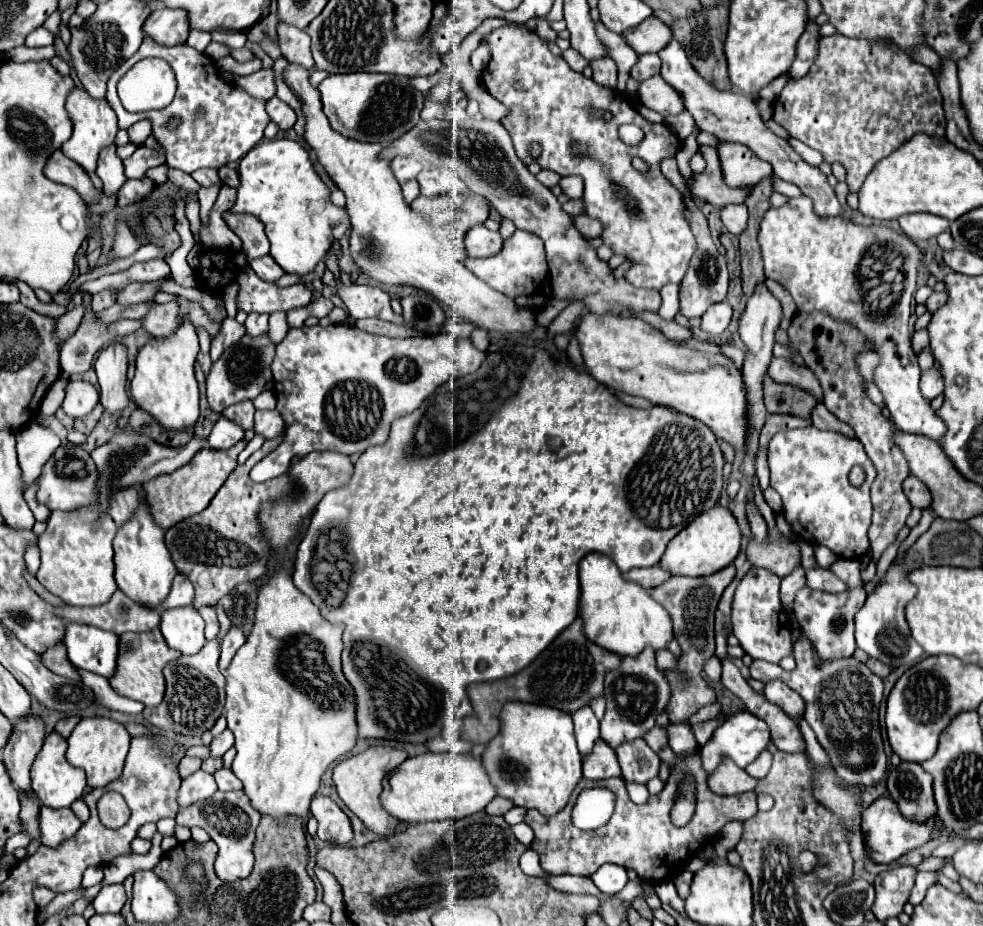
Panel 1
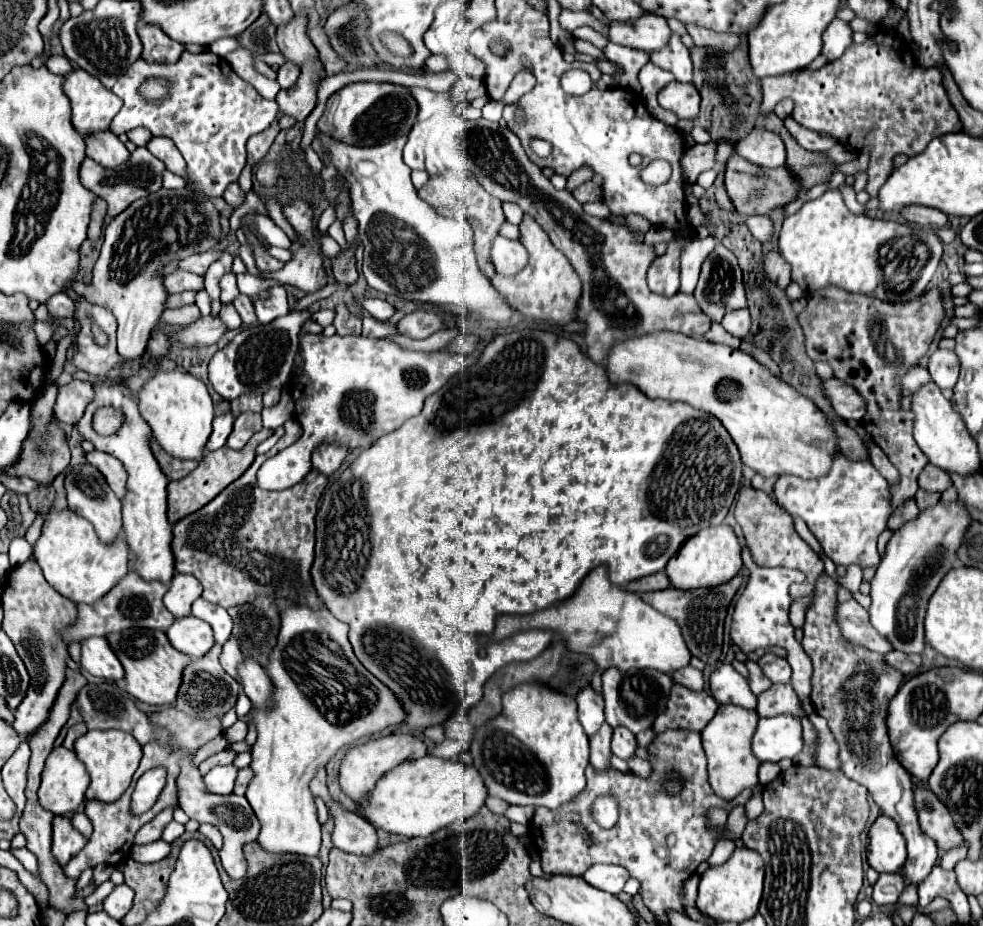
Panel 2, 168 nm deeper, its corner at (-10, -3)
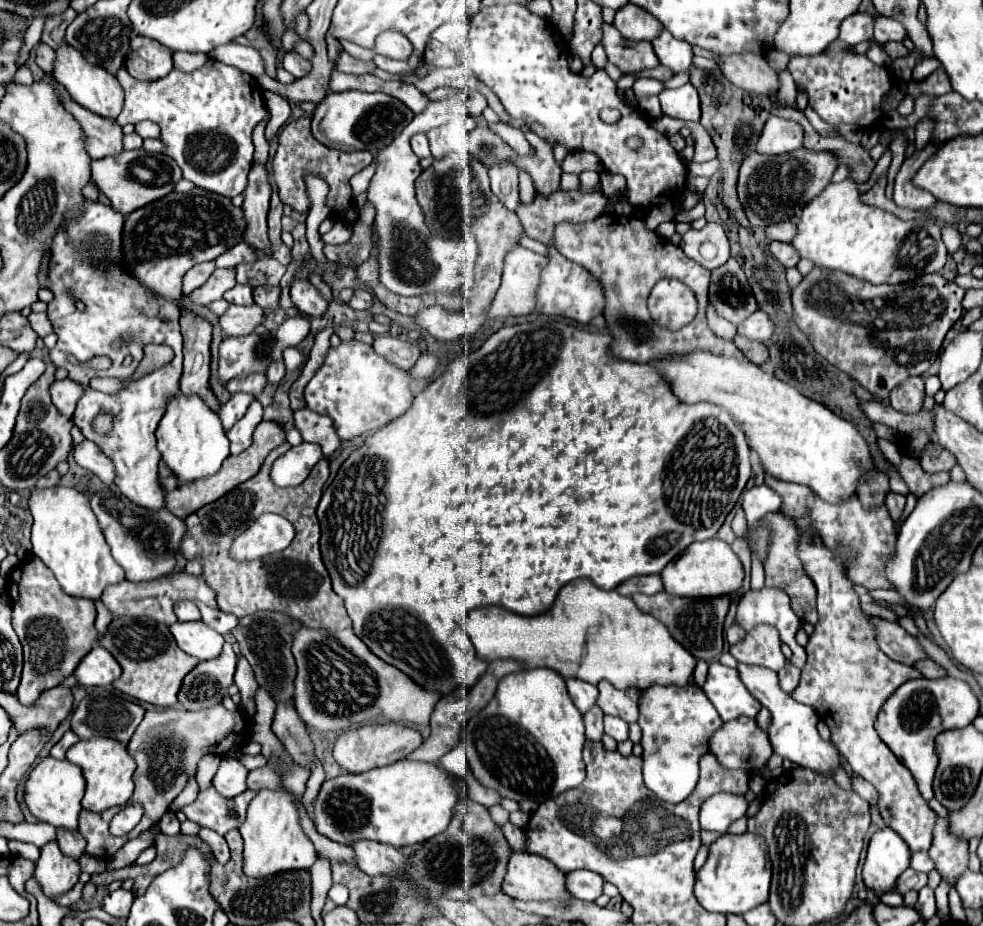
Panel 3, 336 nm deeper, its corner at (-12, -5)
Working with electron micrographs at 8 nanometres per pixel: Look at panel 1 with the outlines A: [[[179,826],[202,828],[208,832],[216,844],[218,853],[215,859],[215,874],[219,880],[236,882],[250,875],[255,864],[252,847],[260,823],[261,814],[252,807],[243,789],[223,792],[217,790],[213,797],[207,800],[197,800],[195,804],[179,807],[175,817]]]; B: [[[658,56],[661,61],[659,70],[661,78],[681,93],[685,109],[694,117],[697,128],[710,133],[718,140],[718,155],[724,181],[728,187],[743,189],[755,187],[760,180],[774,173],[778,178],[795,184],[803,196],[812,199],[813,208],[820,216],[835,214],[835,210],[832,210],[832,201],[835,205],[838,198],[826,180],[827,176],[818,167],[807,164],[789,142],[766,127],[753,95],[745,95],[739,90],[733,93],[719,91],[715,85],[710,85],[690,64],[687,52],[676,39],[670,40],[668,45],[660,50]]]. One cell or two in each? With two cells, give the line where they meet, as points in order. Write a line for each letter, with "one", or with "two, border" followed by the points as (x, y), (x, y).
A: one
B: two, border (719, 145), (723, 141), (744, 143), (761, 159), (766, 160), (773, 172)

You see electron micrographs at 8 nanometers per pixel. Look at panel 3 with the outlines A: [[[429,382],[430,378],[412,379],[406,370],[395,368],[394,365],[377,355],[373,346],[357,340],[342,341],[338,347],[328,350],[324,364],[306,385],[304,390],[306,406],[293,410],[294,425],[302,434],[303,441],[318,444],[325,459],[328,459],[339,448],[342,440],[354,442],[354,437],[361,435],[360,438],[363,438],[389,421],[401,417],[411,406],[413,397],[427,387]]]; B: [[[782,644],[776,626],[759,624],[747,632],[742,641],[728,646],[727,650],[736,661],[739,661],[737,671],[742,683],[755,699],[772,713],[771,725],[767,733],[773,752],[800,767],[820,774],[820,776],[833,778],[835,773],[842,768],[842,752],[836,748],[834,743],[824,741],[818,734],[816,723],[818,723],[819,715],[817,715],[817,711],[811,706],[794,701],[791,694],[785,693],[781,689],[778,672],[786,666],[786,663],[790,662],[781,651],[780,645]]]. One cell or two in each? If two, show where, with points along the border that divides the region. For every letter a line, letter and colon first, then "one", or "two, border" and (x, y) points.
A: two, border (304, 406), (328, 416), (332, 421), (333, 429), (341, 440)
B: two, border (739, 662), (765, 666), (777, 672)

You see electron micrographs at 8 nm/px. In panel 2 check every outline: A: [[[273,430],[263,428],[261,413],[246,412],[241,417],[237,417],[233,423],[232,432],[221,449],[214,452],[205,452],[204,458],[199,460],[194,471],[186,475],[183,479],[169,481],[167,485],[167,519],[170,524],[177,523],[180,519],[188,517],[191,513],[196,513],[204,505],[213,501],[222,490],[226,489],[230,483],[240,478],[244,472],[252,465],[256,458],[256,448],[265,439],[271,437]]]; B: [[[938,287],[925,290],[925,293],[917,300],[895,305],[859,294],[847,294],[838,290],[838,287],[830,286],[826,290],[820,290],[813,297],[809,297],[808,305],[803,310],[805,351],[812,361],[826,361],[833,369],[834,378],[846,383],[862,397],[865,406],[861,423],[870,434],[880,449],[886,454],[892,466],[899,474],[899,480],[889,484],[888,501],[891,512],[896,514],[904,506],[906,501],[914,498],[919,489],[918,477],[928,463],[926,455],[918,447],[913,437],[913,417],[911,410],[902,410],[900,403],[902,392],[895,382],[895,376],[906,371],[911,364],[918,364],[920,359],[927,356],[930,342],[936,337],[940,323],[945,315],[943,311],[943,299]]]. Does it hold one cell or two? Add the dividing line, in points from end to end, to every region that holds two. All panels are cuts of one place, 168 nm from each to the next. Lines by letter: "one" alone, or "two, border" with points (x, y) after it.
A: two, border (262, 427), (239, 449), (231, 448), (225, 443)
B: one

